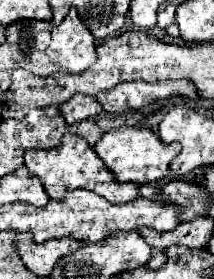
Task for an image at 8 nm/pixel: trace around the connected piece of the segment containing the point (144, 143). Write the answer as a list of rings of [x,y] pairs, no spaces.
[[[119,128],[107,132],[93,148],[97,156],[105,162],[117,182],[133,184],[153,184],[163,180],[169,174],[171,160],[179,154],[179,144],[163,146],[159,136],[149,128]]]

